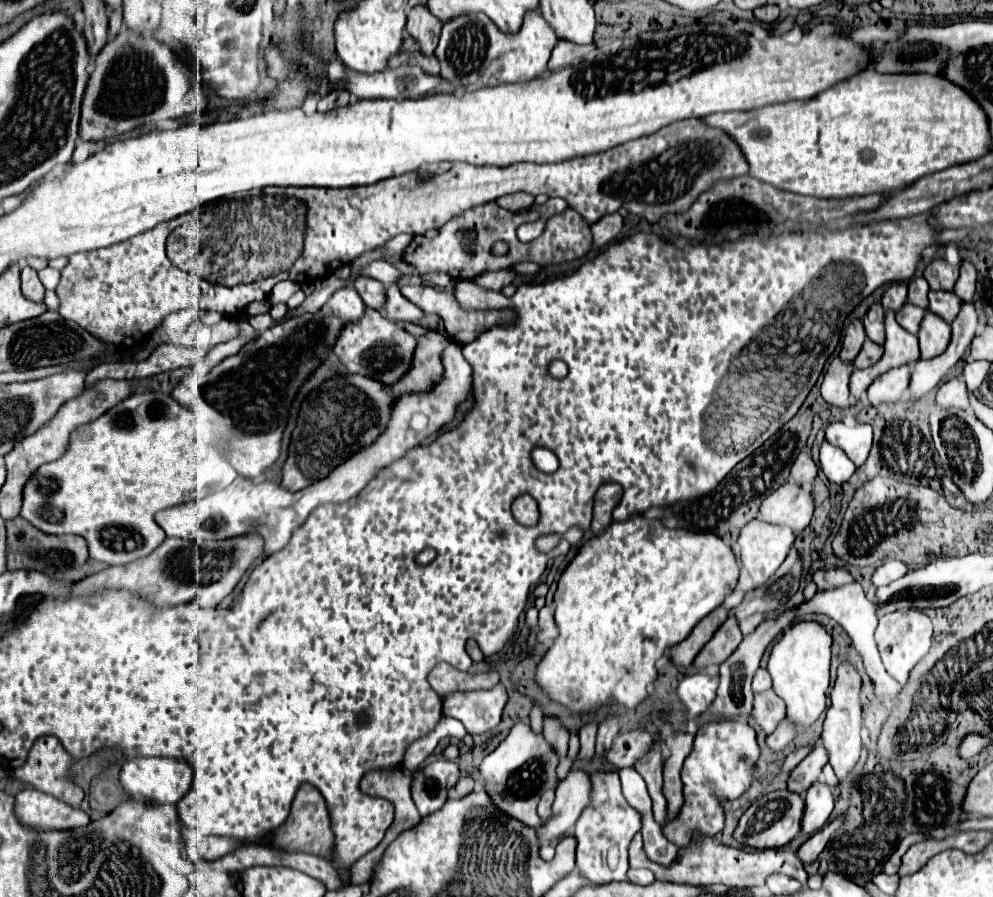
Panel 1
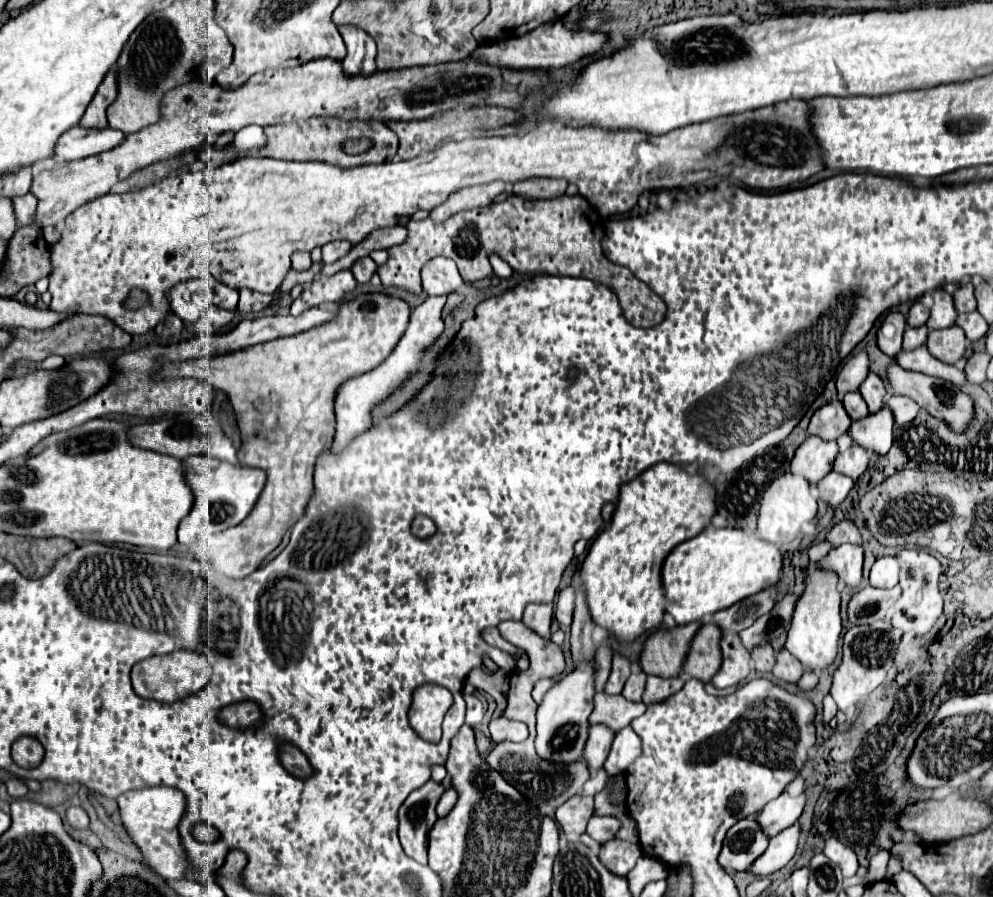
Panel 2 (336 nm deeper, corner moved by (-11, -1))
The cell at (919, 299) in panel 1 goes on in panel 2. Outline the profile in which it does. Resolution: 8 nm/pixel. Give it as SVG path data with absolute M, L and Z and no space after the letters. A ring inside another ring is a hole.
M933 291L933 307L927 321L929 331L951 327L955 323L957 311L953 307L953 297L947 291Z

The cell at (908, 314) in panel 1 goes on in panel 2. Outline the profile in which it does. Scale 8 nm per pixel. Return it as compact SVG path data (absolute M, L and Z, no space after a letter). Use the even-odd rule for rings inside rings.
M907 327L905 335L903 335L903 349L915 349L919 345L923 345L927 341L927 333L929 329L923 327Z

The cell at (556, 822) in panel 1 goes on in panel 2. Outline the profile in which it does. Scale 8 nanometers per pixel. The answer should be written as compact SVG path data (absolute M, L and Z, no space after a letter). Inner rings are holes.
M593 725L589 729L589 739L585 743L583 759L585 759L591 775L595 775L597 769L605 763L613 737L615 737L615 733L611 729L607 729L605 725Z

